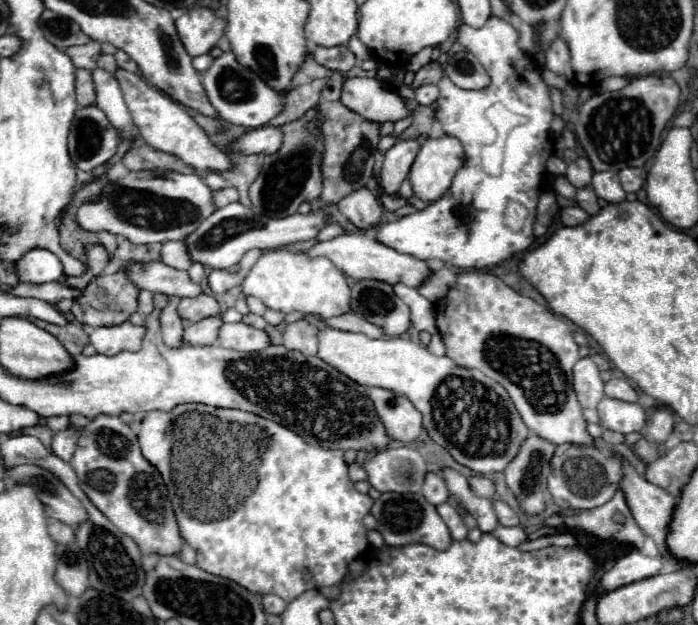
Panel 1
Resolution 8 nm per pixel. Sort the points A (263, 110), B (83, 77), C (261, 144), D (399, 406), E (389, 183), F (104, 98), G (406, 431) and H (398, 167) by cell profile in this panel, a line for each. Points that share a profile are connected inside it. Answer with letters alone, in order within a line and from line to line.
A
B
C
D G
E H
F

